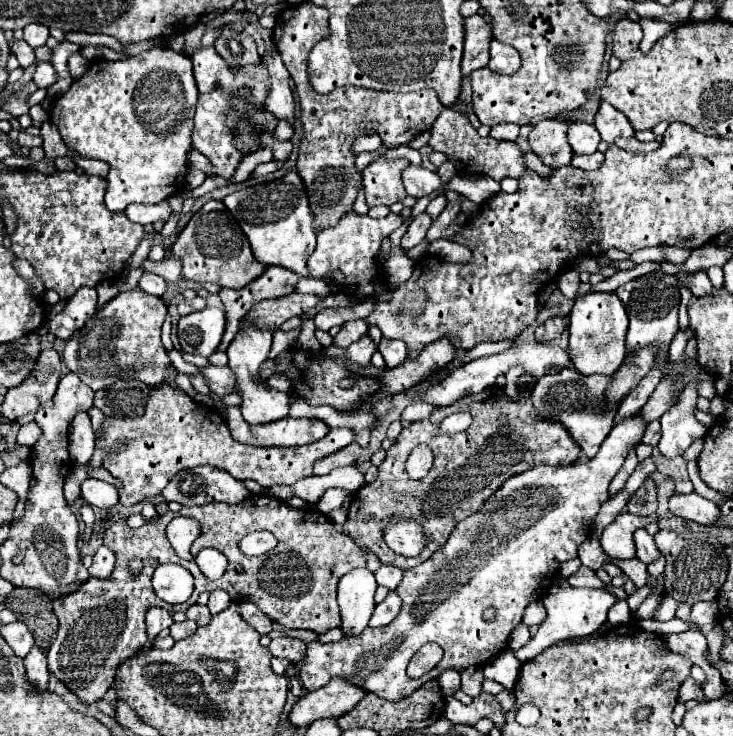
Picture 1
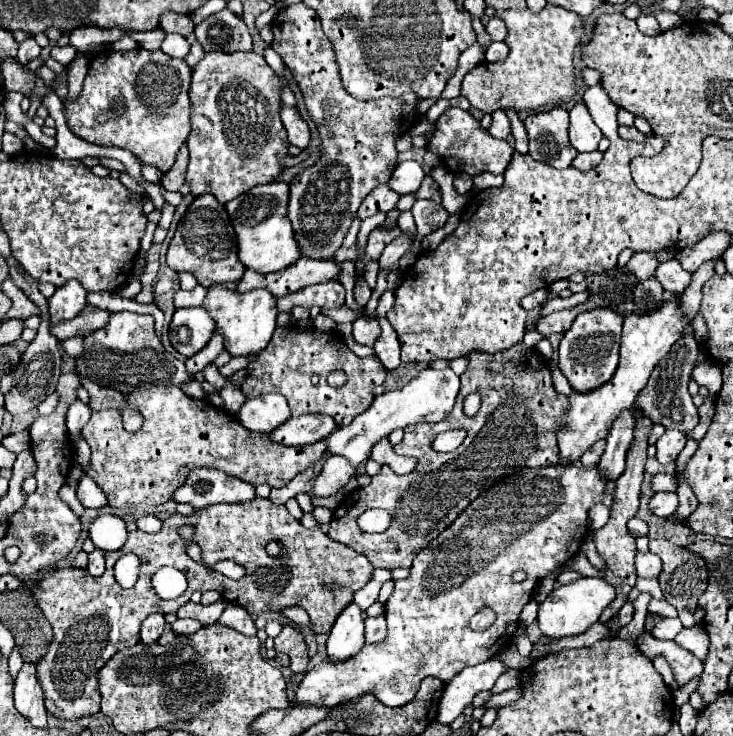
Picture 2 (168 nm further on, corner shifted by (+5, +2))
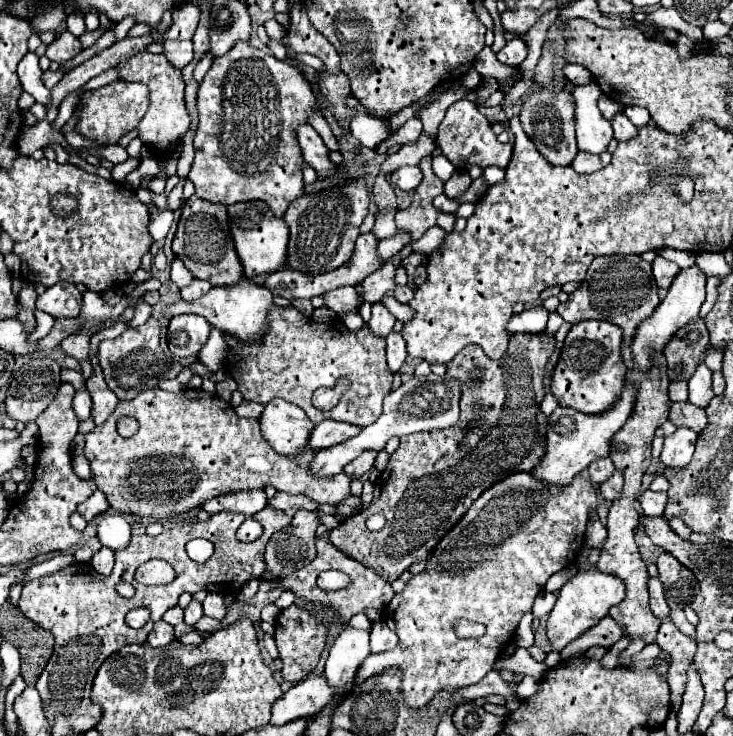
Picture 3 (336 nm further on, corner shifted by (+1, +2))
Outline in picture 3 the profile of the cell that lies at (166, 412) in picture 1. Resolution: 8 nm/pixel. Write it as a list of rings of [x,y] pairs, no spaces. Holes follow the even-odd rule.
[[[149,389],[149,391],[143,391],[141,395],[137,395],[133,401],[119,401],[115,411],[111,413],[111,417],[103,423],[103,425],[97,425],[93,431],[89,431],[85,435],[87,439],[87,445],[85,445],[85,457],[89,459],[91,463],[91,473],[93,473],[93,481],[97,483],[97,489],[105,493],[109,505],[117,511],[117,513],[131,513],[131,515],[139,515],[139,517],[155,517],[155,519],[169,519],[169,517],[175,517],[175,515],[181,515],[181,513],[187,513],[195,507],[201,507],[207,499],[213,499],[213,497],[219,497],[219,495],[225,495],[225,493],[233,493],[233,491],[249,491],[249,489],[265,489],[267,485],[273,485],[277,491],[283,491],[283,493],[301,493],[301,495],[309,495],[309,499],[317,501],[317,503],[331,503],[331,505],[337,505],[339,501],[343,501],[345,497],[349,497],[349,477],[345,473],[339,473],[339,475],[333,475],[333,477],[315,477],[309,473],[309,461],[311,457],[315,455],[315,451],[305,451],[303,455],[297,455],[297,457],[283,457],[283,455],[277,455],[271,445],[263,439],[261,431],[259,431],[259,421],[257,419],[243,419],[239,415],[235,415],[235,409],[231,403],[225,403],[221,401],[217,395],[213,393],[207,393],[203,389],[183,389],[179,393],[169,393],[169,391],[163,391],[163,389]],[[123,415],[131,415],[139,421],[139,431],[129,437],[129,439],[123,439],[115,425],[117,425],[117,419],[123,417]]]

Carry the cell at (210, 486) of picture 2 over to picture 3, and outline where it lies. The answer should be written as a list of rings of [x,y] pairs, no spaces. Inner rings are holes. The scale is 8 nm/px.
[[[251,489],[251,491],[237,491],[237,493],[227,493],[219,495],[215,499],[209,499],[203,503],[203,511],[207,513],[219,513],[219,511],[239,511],[243,515],[255,515],[257,511],[265,509],[267,497],[263,489]]]

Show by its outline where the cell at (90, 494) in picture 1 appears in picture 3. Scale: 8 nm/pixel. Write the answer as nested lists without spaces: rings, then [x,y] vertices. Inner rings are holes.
[[[95,491],[87,501],[79,503],[77,513],[79,513],[81,517],[85,517],[85,521],[91,521],[93,517],[97,517],[97,515],[105,513],[107,509],[109,509],[109,503],[107,503],[105,495],[103,495],[101,491]]]

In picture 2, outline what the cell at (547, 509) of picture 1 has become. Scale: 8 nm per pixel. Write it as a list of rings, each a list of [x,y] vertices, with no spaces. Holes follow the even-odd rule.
[[[551,465],[545,469],[527,467],[483,491],[483,495],[479,495],[479,499],[475,499],[475,503],[471,503],[451,527],[419,551],[413,559],[409,577],[395,581],[395,589],[385,603],[387,639],[375,645],[367,643],[355,657],[345,661],[331,661],[329,657],[321,659],[299,683],[297,703],[335,707],[371,693],[389,707],[401,707],[415,697],[419,683],[425,677],[433,675],[447,683],[463,667],[495,657],[511,643],[519,613],[531,601],[539,579],[565,565],[579,551],[589,533],[587,511],[603,499],[607,481],[609,479],[603,479],[603,473],[597,467]],[[515,571],[523,571],[527,579],[519,583],[513,581]],[[481,607],[491,607],[497,613],[497,619],[489,629],[479,633],[469,627],[469,621]]]

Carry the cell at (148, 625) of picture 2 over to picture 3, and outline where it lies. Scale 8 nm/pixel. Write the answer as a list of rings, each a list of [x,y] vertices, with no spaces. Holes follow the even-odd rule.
[[[157,621],[153,631],[149,633],[149,639],[147,643],[151,647],[163,647],[163,645],[169,645],[171,641],[175,641],[175,633],[173,633],[173,627],[165,621]]]

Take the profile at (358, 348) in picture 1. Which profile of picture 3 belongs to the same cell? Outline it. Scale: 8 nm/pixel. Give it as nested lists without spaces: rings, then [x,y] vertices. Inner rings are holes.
[[[375,303],[373,305],[373,317],[369,321],[369,329],[375,333],[375,335],[381,335],[381,337],[387,337],[395,325],[395,317],[389,313],[389,309],[383,305],[383,303]]]

